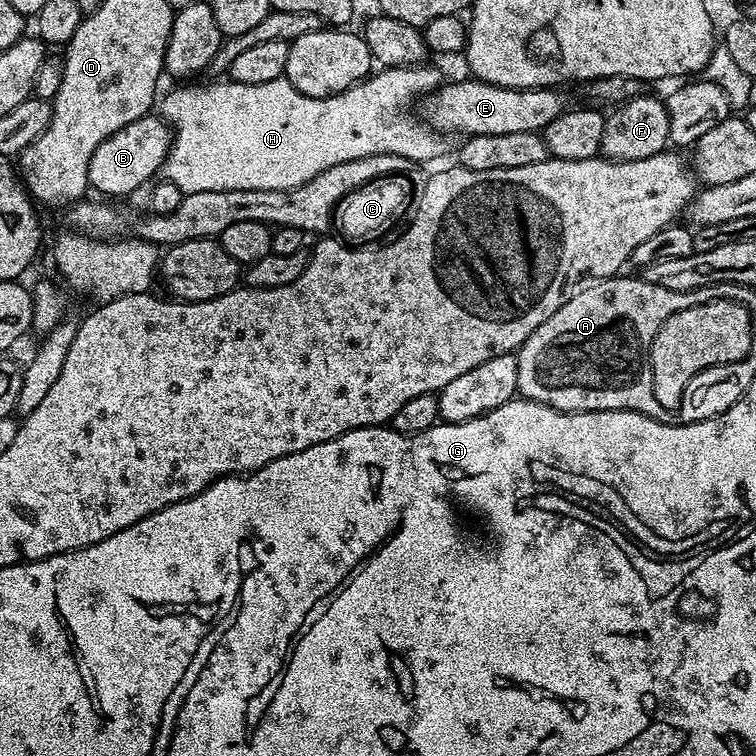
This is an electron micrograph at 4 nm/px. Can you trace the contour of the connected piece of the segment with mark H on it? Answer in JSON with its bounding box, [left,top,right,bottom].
[158,66,445,193]

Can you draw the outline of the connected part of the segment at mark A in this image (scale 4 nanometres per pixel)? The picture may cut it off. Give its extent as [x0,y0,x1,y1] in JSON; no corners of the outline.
[515,274,726,420]

